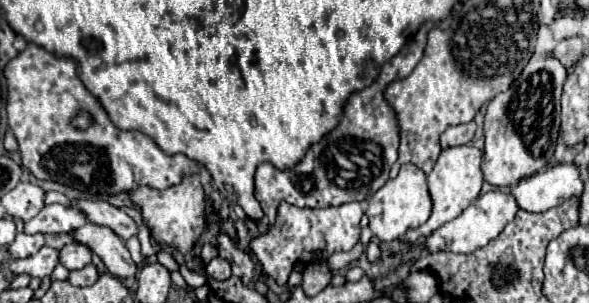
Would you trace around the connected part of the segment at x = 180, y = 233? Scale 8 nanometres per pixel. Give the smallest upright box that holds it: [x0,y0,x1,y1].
[131,174,207,272]

